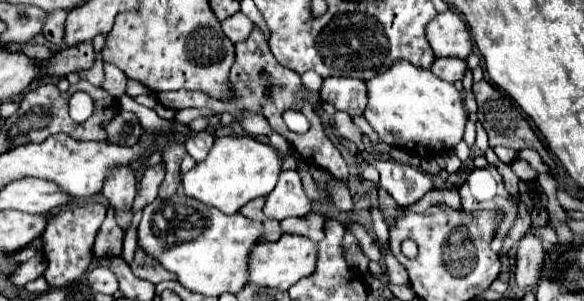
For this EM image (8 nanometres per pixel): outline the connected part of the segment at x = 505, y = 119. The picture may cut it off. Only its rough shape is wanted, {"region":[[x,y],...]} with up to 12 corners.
{"region":[[494,84],[472,88],[490,148],[534,146],[548,166],[552,156],[518,104]]}

